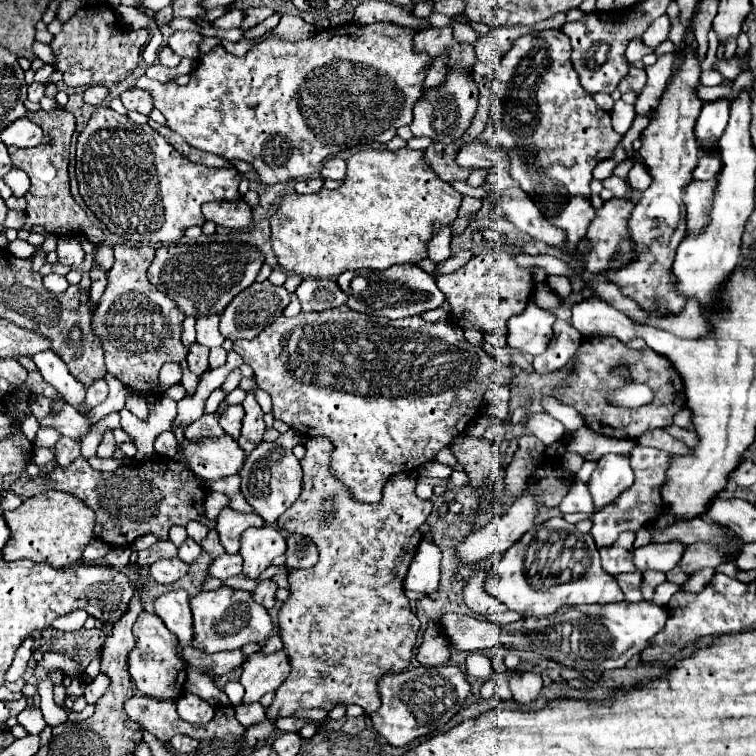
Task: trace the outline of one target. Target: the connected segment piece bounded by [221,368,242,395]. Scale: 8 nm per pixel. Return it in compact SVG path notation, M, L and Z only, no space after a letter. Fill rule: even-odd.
M237 368L228 375L228 378L226 378L221 388L226 393L226 395L228 395L232 390L239 387L241 379L242 379L241 371L239 368Z

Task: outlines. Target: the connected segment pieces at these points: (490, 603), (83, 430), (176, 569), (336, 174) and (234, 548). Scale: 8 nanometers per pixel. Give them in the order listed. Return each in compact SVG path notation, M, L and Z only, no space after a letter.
M478 566L472 570L472 574L468 576L466 584L464 584L464 602L472 612L478 614L502 614L506 612L504 604L500 604L498 600L494 600L494 596L490 596L484 590L484 582L486 576L490 574L490 570L480 570Z
M66 404L60 414L48 414L40 422L40 426L54 426L62 436L68 436L74 440L84 438L94 430L94 422L88 416L76 412L70 404Z
M170 558L170 560L158 560L150 566L150 576L158 584L172 584L180 580L188 572L188 564L184 564L180 558Z
M330 158L322 168L322 178L342 180L346 176L346 162L340 158Z
M230 506L222 508L220 516L218 516L218 532L220 532L220 542L222 546L226 548L226 552L230 554L238 554L238 548L240 548L240 534L250 528L250 526L262 526L264 522L260 520L260 516L256 512L238 512L238 510L232 510Z

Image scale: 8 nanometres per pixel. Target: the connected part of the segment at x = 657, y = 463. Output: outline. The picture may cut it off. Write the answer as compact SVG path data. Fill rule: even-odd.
M634 446L632 456L630 456L632 468L646 468L646 472L636 472L636 482L634 482L632 488L628 488L628 492L618 496L614 500L614 504L606 504L606 508L600 508L598 512L592 514L590 534L594 536L594 542L596 542L598 548L608 548L610 544L614 544L618 540L620 532L626 532L626 530L638 532L642 526L650 526L658 516L662 516L662 512L664 512L662 486L666 484L666 474L668 474L668 468L670 468L670 460L672 460L672 456L668 452L658 450L658 448Z

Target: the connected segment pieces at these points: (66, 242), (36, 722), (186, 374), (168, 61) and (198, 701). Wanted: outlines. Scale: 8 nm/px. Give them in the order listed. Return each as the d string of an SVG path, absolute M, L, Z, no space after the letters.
M66 236L66 238L58 238L58 260L60 264L64 266L70 266L70 268L78 268L84 260L84 252L80 248L80 242L74 238L74 236Z
M28 706L24 708L20 714L18 714L18 724L26 728L28 734L40 734L44 728L46 728L46 722L44 722L44 716L40 712L38 706Z
M184 360L181 363L181 368L183 375L180 383L186 390L186 397L191 397L195 393L198 386L199 377L191 373L187 360Z
M164 46L164 48L158 52L158 62L160 62L162 66L170 66L170 68L174 68L174 66L180 64L180 56L174 54L168 46Z
M182 694L178 700L176 700L176 706L178 706L178 714L182 720L190 722L190 724L202 724L202 722L208 722L212 716L214 716L214 708L202 700L200 696L194 696L194 694Z

